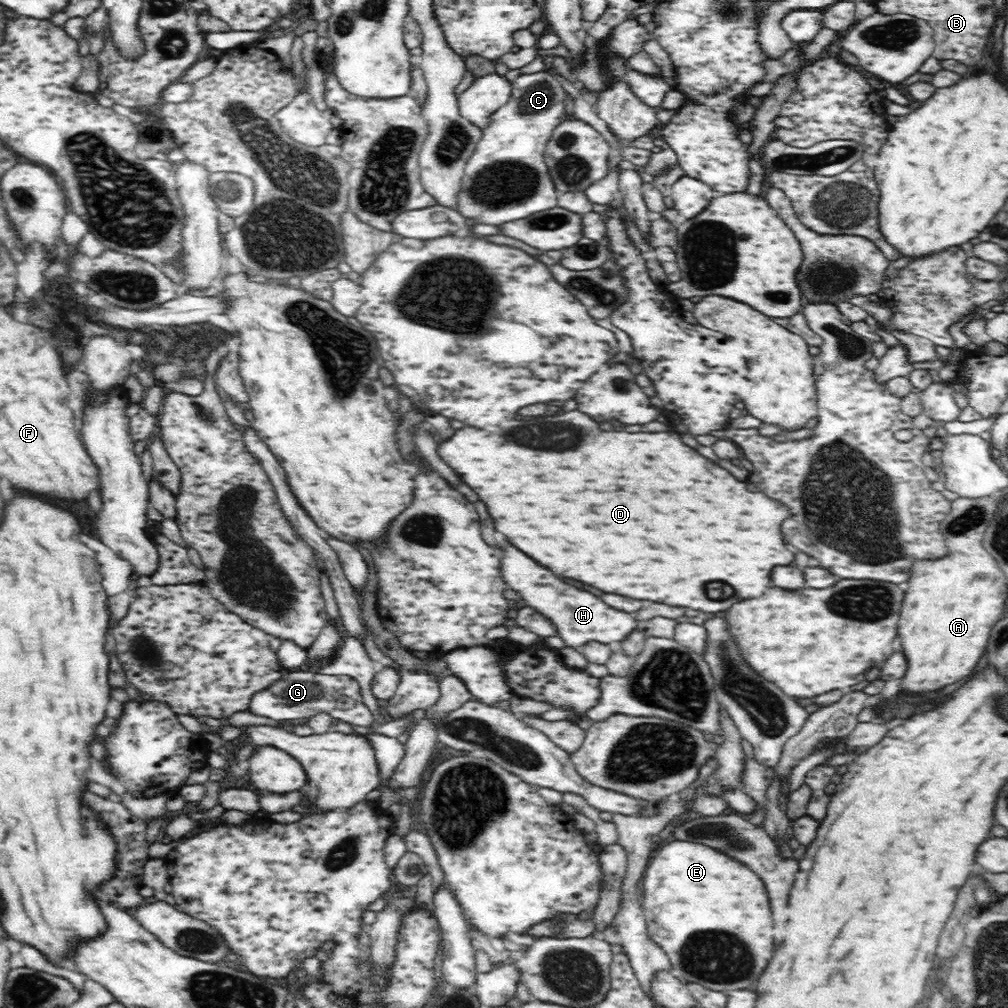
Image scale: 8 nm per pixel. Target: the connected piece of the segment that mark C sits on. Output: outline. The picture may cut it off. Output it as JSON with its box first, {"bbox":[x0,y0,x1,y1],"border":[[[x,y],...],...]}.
{"bbox":[455,71,566,228],"border":[[[546,71],[520,74],[512,81],[512,96],[508,104],[489,116],[488,124],[482,129],[480,140],[467,160],[459,182],[459,192],[455,196],[456,212],[460,216],[470,218],[476,224],[502,228],[506,222],[528,218],[557,206],[560,192],[551,179],[544,156],[554,127],[566,118],[565,94],[560,80]]]}

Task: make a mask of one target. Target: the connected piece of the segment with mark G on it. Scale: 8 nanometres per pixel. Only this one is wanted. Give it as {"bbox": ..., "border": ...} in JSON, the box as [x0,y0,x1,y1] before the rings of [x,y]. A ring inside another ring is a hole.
{"bbox":[247,668,375,726],"border":[[[300,668],[284,670],[275,681],[266,685],[260,692],[256,692],[248,704],[247,712],[274,721],[292,722],[297,719],[309,719],[318,713],[326,713],[334,720],[347,725],[370,726],[375,722],[373,713],[363,702],[357,680],[344,675],[314,674]]]}

